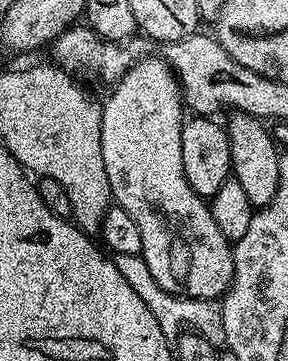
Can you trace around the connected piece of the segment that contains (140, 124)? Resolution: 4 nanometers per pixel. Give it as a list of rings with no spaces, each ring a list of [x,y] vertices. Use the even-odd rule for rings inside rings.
[[[144,56],[136,61],[135,64],[129,67],[129,71],[125,71],[125,75],[121,80],[114,82],[112,89],[115,90],[108,95],[107,101],[102,102],[101,159],[105,159],[105,175],[109,175],[109,187],[111,188],[114,204],[120,205],[125,211],[129,211],[133,223],[137,223],[137,231],[141,231],[141,256],[145,267],[149,267],[149,272],[153,274],[153,279],[157,279],[157,287],[161,287],[178,297],[214,301],[222,298],[223,294],[231,287],[231,280],[233,279],[231,251],[233,245],[232,242],[225,239],[225,235],[221,235],[217,223],[213,223],[210,204],[204,198],[199,197],[197,191],[193,191],[193,187],[189,187],[189,179],[185,179],[185,167],[181,167],[181,131],[185,120],[185,106],[183,94],[179,91],[179,81],[175,78],[175,72],[168,67],[162,56],[146,57]]]

